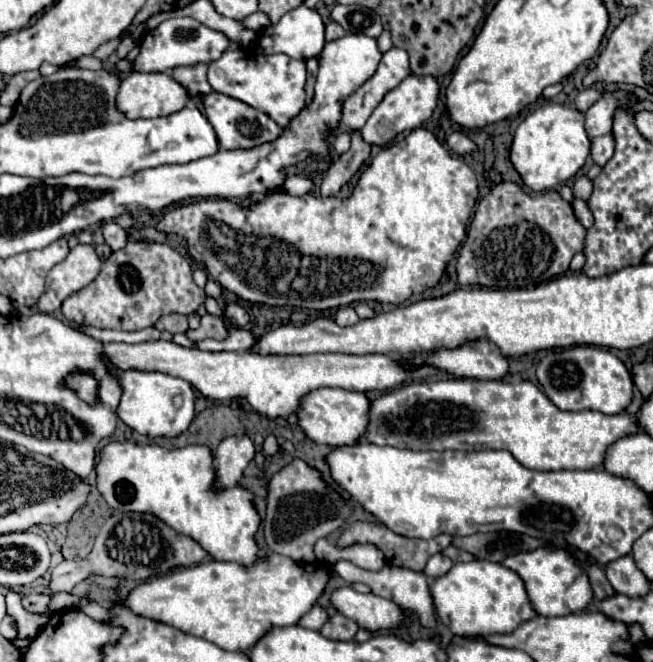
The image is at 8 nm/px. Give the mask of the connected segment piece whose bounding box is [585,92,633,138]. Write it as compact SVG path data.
M605 92L601 100L597 100L587 112L585 112L585 128L587 134L591 138L595 136L605 136L611 132L611 124L613 124L613 112L619 104L627 106L629 102L633 102L633 94L629 92Z

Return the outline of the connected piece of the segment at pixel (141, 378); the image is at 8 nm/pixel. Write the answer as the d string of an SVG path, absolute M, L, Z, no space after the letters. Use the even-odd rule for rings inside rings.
M101 356L101 360L105 362L107 370L117 378L119 386L121 386L121 400L117 404L117 416L135 432L143 434L143 436L167 436L173 438L181 432L185 432L195 416L195 408L193 408L193 400L195 400L195 393L191 384L187 380L181 378L173 378L161 372L143 372L143 370L121 370L117 368L109 356ZM181 390L183 392L183 404L181 408L173 408L171 404L171 392Z

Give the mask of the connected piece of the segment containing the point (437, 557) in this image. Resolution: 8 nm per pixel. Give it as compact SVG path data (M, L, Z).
M433 554L433 556L427 560L427 566L425 566L423 572L425 572L429 578L437 578L437 576L445 574L451 566L453 566L453 562L451 562L447 556L443 556L443 554Z

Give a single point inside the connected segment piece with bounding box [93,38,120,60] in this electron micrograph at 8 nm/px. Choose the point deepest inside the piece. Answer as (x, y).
(105, 50)

